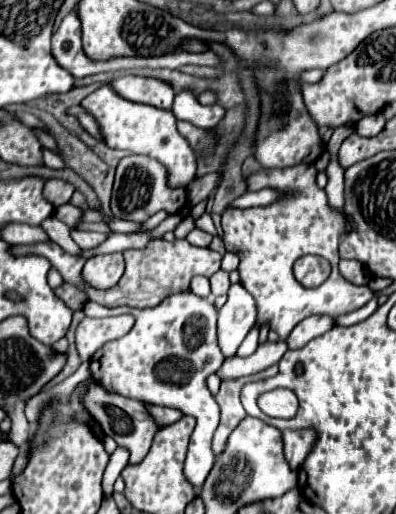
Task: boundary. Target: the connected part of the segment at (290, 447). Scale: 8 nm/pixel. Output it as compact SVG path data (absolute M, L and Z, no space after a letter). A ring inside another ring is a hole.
M283 431L283 439L285 439L285 455L291 469L299 469L301 463L305 461L307 451L313 445L315 433L313 431Z

